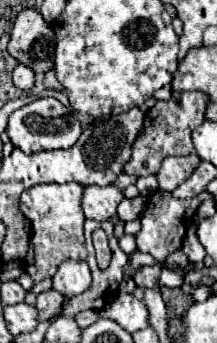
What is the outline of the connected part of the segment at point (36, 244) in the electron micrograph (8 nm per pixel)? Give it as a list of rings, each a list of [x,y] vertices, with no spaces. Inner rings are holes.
[[[65,183],[65,185],[35,185],[29,187],[21,193],[21,211],[25,217],[29,217],[33,235],[31,235],[31,247],[23,259],[25,271],[31,275],[33,281],[41,281],[45,277],[53,277],[55,269],[67,261],[67,259],[77,259],[85,261],[87,259],[87,249],[85,249],[85,237],[83,237],[83,207],[81,207],[81,197],[83,197],[83,185],[79,183]]]

